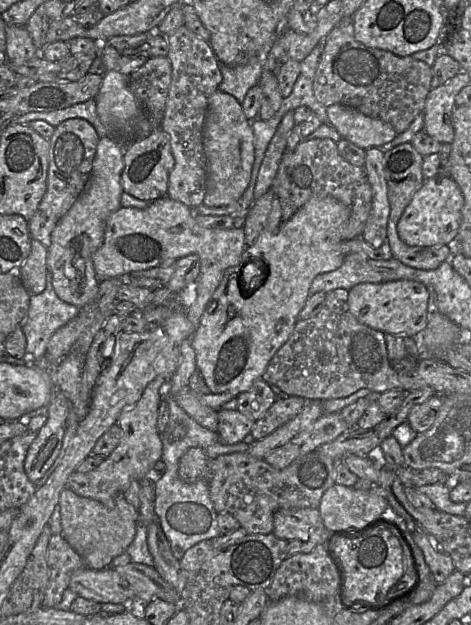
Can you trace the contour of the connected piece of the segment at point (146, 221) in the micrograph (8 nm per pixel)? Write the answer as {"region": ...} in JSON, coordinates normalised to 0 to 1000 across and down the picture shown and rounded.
{"region":[[[355,314],[318,323],[306,334],[257,330],[227,349],[219,390],[197,408],[206,443],[212,448],[268,443],[285,434],[357,427],[380,413],[416,406],[425,418],[425,434],[416,448],[418,477],[395,496],[395,506],[418,523],[476,434],[510,421],[522,390],[516,363],[435,365],[414,354],[412,344],[410,334]]]}

